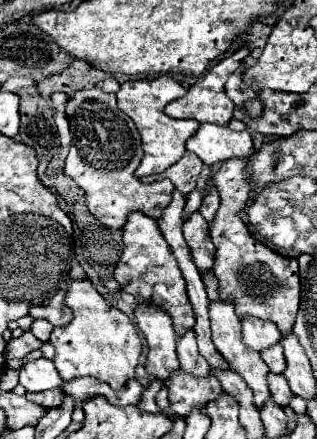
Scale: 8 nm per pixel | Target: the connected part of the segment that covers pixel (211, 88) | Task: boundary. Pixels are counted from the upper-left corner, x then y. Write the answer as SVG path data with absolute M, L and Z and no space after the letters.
M240 47L234 55L222 59L218 65L214 65L210 71L206 71L194 85L190 85L188 93L172 103L166 105L166 115L174 117L174 119L196 119L198 123L216 123L216 125L226 125L232 119L232 111L234 111L234 103L228 99L226 91L224 91L224 83L228 81L228 77L238 69L240 61L244 57L248 57L248 49Z

